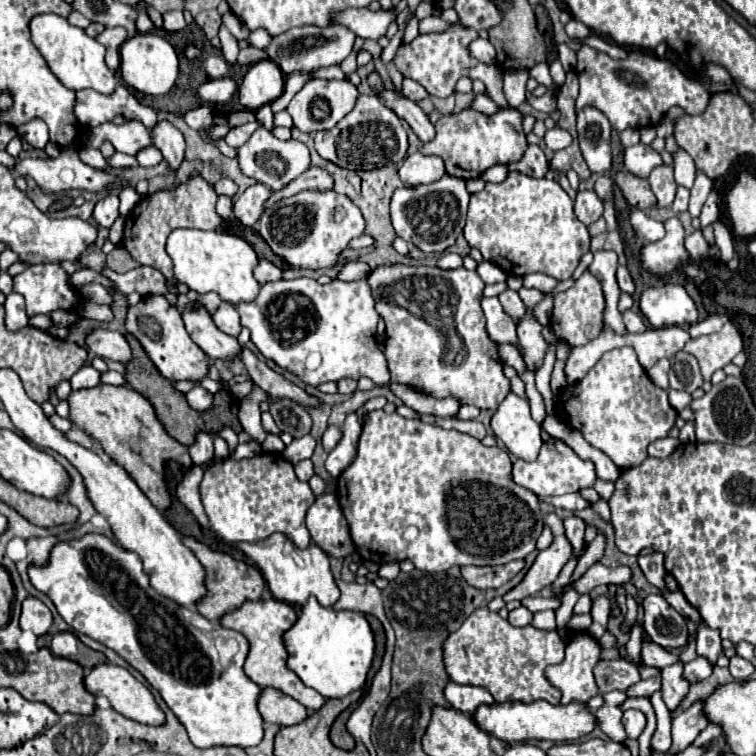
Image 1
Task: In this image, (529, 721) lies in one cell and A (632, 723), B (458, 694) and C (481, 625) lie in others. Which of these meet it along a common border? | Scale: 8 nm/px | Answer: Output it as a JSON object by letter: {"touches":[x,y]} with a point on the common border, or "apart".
{"A":"apart","B":{"touches":[479,706]},"C":{"touches":[528,702]}}

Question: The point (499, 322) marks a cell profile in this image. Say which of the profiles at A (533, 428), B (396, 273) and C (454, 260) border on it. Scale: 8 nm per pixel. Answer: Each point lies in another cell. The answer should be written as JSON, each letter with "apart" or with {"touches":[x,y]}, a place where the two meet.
{"A":"apart","B":{"touches":[484,323]},"C":"apart"}

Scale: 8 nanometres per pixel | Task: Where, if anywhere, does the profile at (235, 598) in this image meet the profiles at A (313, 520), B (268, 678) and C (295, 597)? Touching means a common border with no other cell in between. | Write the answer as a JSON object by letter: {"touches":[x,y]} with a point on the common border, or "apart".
{"A":"apart","B":{"touches":[241,604]},"C":{"touches":[263,577]}}

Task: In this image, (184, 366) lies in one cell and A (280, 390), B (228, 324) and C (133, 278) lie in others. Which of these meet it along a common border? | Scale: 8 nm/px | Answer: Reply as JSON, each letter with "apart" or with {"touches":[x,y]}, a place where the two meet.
{"A":"apart","B":"apart","C":{"touches":[162,295]}}

